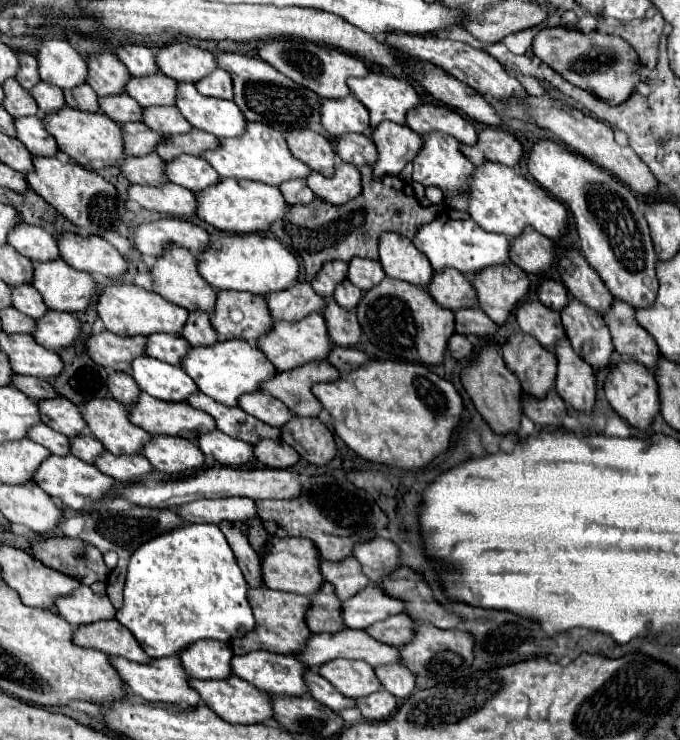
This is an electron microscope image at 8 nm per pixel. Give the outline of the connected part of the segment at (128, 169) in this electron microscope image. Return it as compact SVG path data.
M151 153L145 157L125 157L119 163L119 167L131 183L139 183L139 185L163 185L163 183L167 183L165 161L157 153Z

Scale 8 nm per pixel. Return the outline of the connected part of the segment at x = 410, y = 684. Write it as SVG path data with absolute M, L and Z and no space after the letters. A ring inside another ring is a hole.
M405 665L375 667L375 673L383 687L397 699L407 699L415 691L415 675Z

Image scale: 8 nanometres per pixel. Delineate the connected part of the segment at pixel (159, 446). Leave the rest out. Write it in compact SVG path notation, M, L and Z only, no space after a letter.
M153 437L143 449L143 455L157 471L169 475L195 473L205 467L205 457L199 445L181 437Z

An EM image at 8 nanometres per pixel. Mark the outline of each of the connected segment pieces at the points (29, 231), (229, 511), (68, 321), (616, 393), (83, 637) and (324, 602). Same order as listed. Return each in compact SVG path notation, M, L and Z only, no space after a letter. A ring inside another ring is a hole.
M19 223L11 235L9 245L13 245L21 255L31 261L55 261L61 259L57 237L47 233L43 227L33 227L27 223Z
M223 497L223 499L199 499L177 507L177 513L189 523L237 523L257 517L257 505L247 497Z
M51 311L37 319L37 331L33 333L39 345L51 351L71 347L81 337L81 323L71 313Z
M621 361L617 367L613 367L611 375L605 381L605 397L615 409L617 415L621 415L631 427L639 431L647 431L659 413L659 385L655 375L645 369L643 365L635 361Z
M117 619L81 625L75 631L73 643L87 649L99 649L101 653L111 657L125 657L135 663L151 661L151 657L143 653L143 647L139 645L139 641L131 637L131 631L125 629Z
M323 583L321 591L311 597L311 609L307 611L307 625L313 633L339 633L347 629L341 617L343 609L339 597L335 597L335 589Z

